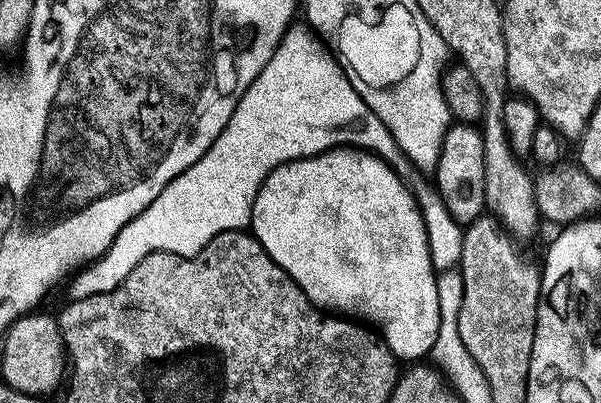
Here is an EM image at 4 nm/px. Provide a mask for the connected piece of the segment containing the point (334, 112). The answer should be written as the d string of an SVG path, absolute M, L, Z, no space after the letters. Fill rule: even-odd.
M296 22L285 31L281 44L275 49L267 65L258 73L255 81L251 81L239 105L235 105L231 121L227 121L223 133L215 137L211 149L207 149L207 153L203 153L203 157L199 157L195 165L191 165L183 173L179 173L179 177L170 181L163 189L163 193L159 193L159 197L155 197L155 201L151 201L151 205L147 205L143 213L136 215L119 232L113 244L100 259L78 270L72 276L74 279L69 289L70 296L73 299L82 299L95 293L107 293L115 289L125 280L127 273L131 273L131 269L135 269L135 265L139 265L139 261L143 261L143 257L147 257L147 253L152 251L194 255L219 233L248 228L253 217L255 197L265 178L275 168L291 163L294 159L309 159L312 155L322 155L323 152L340 148L342 145L379 156L402 177L408 176L408 171L411 171L409 158L401 152L395 137L391 137L387 125L383 125L383 121L375 117L367 101L363 101L363 97L355 93L347 73L339 65L339 61L333 56L327 44L317 38L304 22Z

